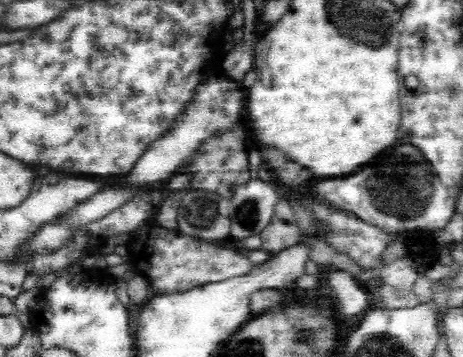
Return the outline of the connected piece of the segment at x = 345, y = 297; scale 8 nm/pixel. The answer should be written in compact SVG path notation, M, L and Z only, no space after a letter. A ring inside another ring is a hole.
M332 269L325 282L338 300L339 318L342 321L356 317L362 311L370 309L368 301L371 299L364 286L364 281L352 276L348 271ZM360 281L362 281L362 287L360 287Z

